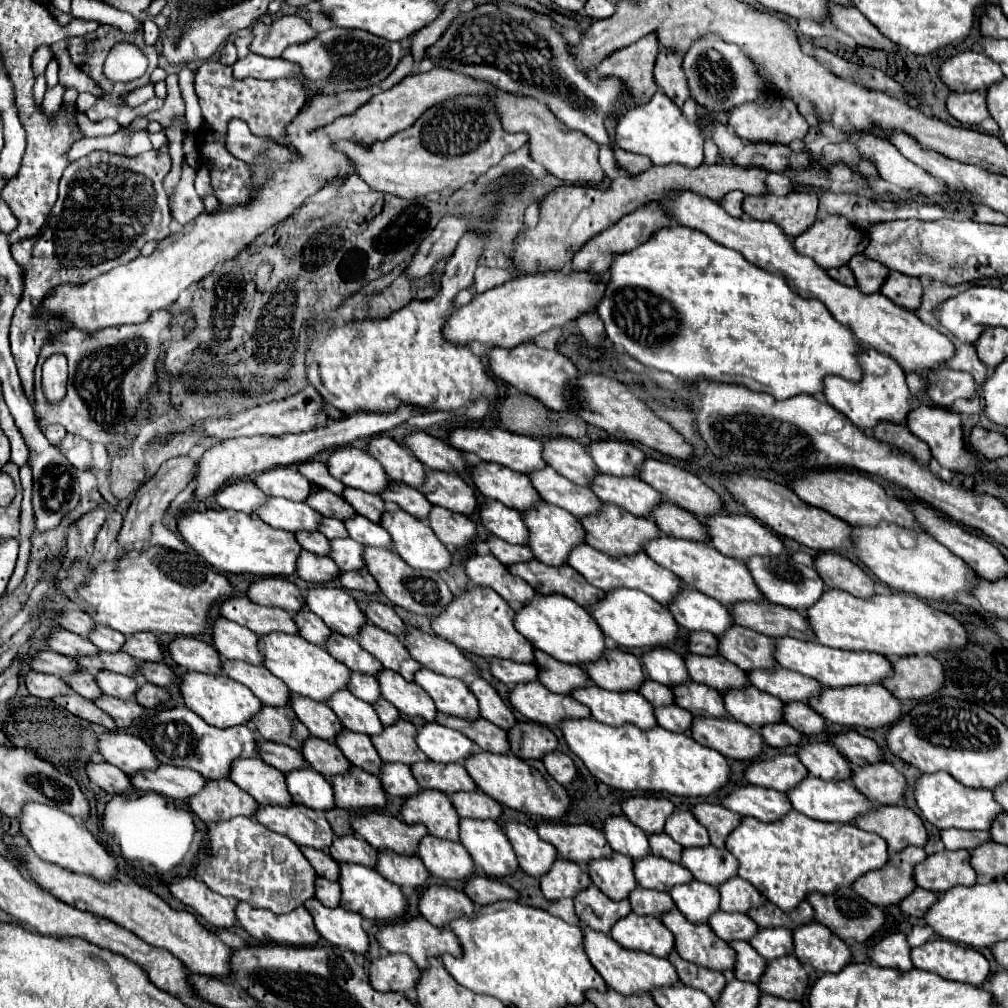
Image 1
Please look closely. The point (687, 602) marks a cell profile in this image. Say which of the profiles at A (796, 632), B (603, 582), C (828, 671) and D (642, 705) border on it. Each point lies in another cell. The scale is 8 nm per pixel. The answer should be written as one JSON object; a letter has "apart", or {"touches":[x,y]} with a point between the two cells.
{"A":{"touches":[732,616]},"B":{"touches":[676,597]},"C":"apart","D":"apart"}

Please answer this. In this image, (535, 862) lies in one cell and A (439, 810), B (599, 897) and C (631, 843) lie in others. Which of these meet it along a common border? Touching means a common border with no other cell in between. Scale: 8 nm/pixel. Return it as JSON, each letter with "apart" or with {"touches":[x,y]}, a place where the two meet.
{"A":"apart","B":"apart","C":"apart"}

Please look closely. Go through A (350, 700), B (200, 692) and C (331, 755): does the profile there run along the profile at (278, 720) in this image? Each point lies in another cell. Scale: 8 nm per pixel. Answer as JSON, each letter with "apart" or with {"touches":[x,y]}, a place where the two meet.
{"A":"apart","B":{"touches":[257,712]},"C":{"touches":[303,742]}}

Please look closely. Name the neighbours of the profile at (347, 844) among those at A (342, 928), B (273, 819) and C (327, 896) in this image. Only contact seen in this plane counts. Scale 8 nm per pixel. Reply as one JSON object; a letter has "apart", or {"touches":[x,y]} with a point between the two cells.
{"A":"apart","B":{"touches":[331,844]},"C":"apart"}

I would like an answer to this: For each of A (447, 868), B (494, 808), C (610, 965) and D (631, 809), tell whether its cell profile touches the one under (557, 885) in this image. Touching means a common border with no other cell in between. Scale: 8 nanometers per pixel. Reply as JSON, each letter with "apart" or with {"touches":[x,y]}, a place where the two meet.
{"A":"apart","B":"apart","C":"apart","D":"apart"}

